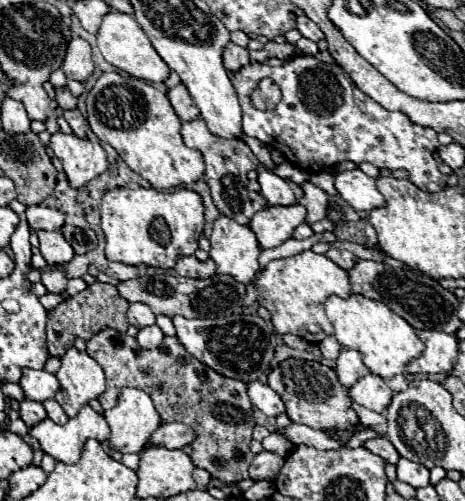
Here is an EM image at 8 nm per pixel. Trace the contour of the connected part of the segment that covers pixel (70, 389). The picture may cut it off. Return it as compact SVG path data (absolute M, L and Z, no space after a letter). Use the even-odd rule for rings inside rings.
M70 347L62 357L62 367L56 377L60 381L56 401L68 417L74 417L82 405L100 397L106 389L102 367L86 351L78 351L76 347Z

